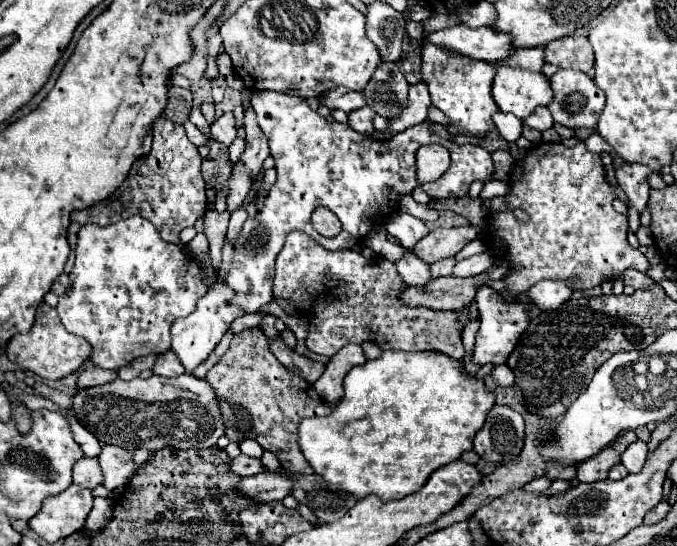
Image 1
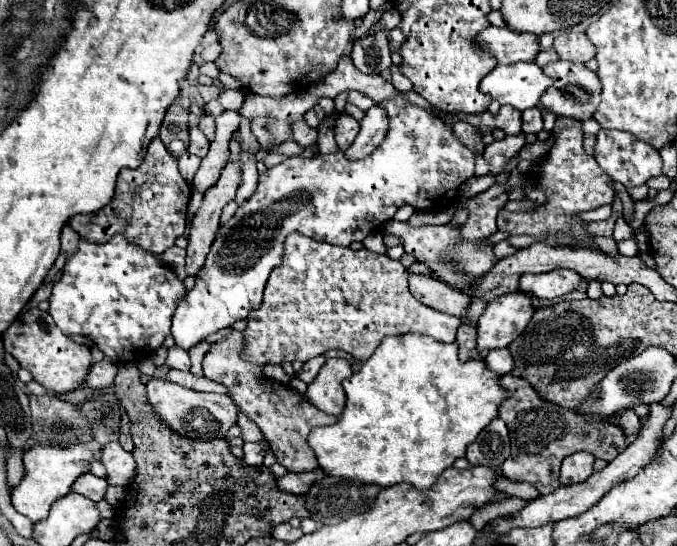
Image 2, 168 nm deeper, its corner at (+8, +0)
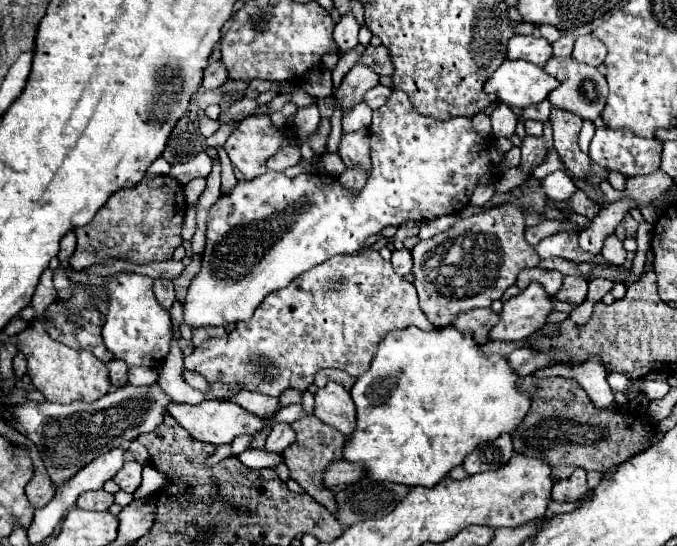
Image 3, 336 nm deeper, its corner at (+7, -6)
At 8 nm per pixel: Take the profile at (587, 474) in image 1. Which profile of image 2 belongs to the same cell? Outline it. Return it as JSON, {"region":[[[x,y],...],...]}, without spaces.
{"region":[[[575,452],[561,464],[561,484],[577,484],[587,480],[593,472],[595,456],[591,452]]]}

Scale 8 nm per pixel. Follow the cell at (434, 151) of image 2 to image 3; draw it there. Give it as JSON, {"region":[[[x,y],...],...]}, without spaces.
{"region":[[[394,90],[392,100],[388,100],[380,110],[374,110],[372,114],[372,124],[368,128],[370,132],[370,156],[372,156],[372,176],[368,178],[366,186],[362,188],[362,192],[352,198],[350,192],[344,190],[344,186],[338,182],[338,178],[326,176],[326,174],[300,174],[296,178],[288,178],[282,172],[272,172],[268,170],[264,176],[258,176],[250,182],[238,182],[230,194],[220,196],[214,206],[210,208],[210,216],[208,216],[208,228],[206,228],[206,248],[202,252],[202,268],[200,272],[194,276],[194,280],[190,282],[188,288],[188,296],[184,302],[184,324],[198,328],[198,326],[228,326],[228,324],[236,324],[238,320],[248,320],[252,318],[254,310],[258,308],[258,304],[272,292],[288,286],[296,276],[300,276],[302,272],[314,268],[316,264],[322,264],[324,260],[336,256],[336,254],[356,254],[360,250],[360,246],[364,244],[364,240],[372,234],[378,234],[382,228],[386,226],[400,226],[408,220],[414,222],[424,222],[424,220],[434,220],[438,216],[446,216],[446,214],[458,214],[462,212],[468,204],[470,204],[470,196],[478,184],[478,180],[482,176],[489,175],[498,177],[501,173],[500,165],[504,159],[505,153],[498,150],[496,142],[492,142],[490,138],[482,138],[474,128],[472,128],[472,120],[466,116],[460,116],[456,120],[448,120],[448,122],[436,122],[434,118],[424,118],[422,114],[416,114],[416,110],[412,110],[412,104],[408,102],[408,96],[404,92]]]}

